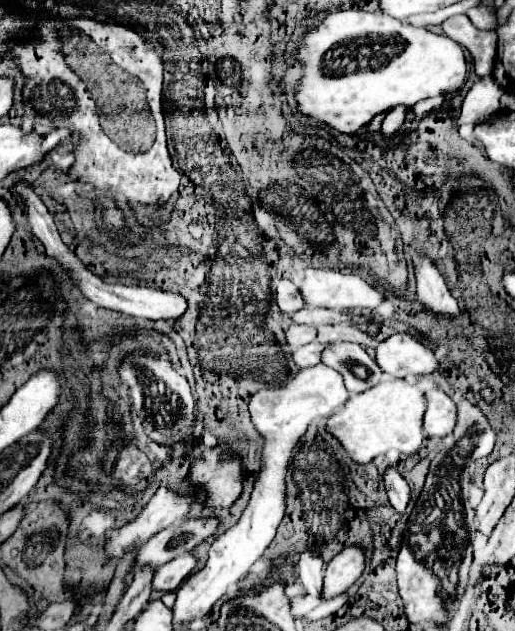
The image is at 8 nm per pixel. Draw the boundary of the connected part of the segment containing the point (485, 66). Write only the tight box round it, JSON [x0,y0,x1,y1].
[444,16,498,76]

